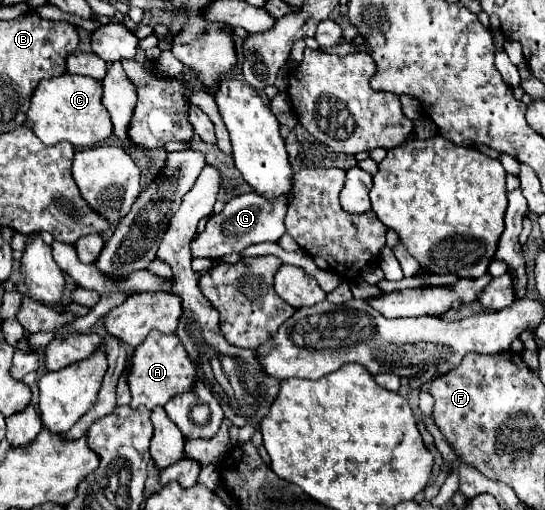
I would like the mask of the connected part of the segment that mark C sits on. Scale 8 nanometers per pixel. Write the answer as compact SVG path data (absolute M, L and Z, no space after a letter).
M63 73L55 79L45 79L39 83L31 97L31 107L27 111L25 127L29 127L45 145L55 145L69 141L77 149L93 147L113 133L113 123L109 111L101 103L101 87L97 79L85 75Z

